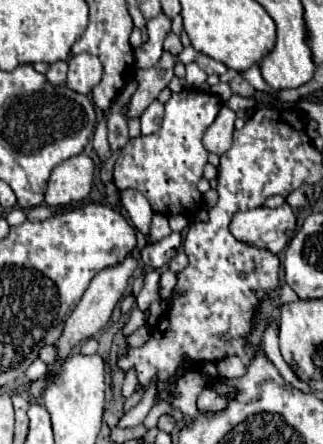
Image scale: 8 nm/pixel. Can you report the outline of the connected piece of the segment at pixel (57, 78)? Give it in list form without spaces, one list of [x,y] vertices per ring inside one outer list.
[[[54,62],[46,72],[48,82],[50,84],[64,84],[66,82],[66,70],[68,70],[66,62]]]

